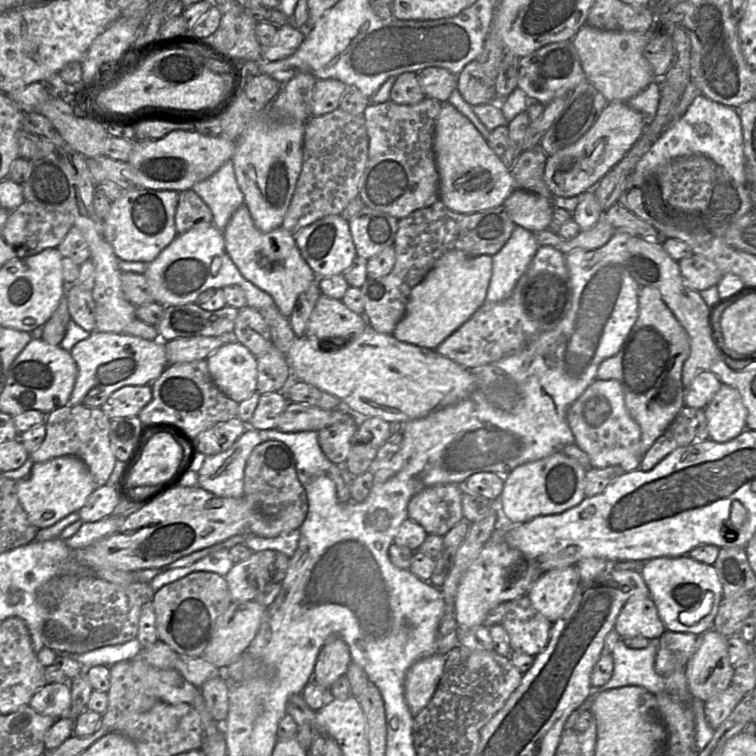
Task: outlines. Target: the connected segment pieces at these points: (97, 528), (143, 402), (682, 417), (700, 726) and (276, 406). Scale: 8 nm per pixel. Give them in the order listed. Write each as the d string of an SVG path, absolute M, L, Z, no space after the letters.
M110 515L96 522L84 522L72 537L64 541L71 549L87 547L115 533L123 525L126 518Z
M149 384L125 386L113 392L101 409L110 419L138 416L151 401L152 395Z
M684 406L665 432L644 453L639 469L649 471L677 447L708 438L705 410Z
M619 638L612 652L612 657L614 660L614 669L610 680L602 686L592 686L591 693L606 691L623 686L640 686L653 694L669 693L675 695L683 704L687 705L694 712L696 748L699 753L711 741L716 731L709 726L705 719L705 703L691 696L688 690L687 678L684 669L675 671L668 675L657 674L654 668L656 654L657 641L651 641L651 643L643 649L631 649L625 645L624 640L622 638Z
M282 392L261 394L249 424L257 430L277 429L277 418L290 403Z

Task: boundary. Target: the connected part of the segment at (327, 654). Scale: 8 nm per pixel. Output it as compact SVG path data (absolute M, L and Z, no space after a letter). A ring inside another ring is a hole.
M338 636L331 637L318 654L312 679L330 690L337 679L346 675L351 662L346 642Z

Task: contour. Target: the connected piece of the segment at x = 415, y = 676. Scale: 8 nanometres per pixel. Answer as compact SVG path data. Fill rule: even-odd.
M435 653L415 662L405 679L405 699L412 715L416 715L431 700L442 676L446 656Z

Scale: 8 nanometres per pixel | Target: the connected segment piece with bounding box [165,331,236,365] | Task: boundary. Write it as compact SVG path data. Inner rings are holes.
M234 331L219 336L178 338L165 343L168 365L207 359L219 347L236 341Z

